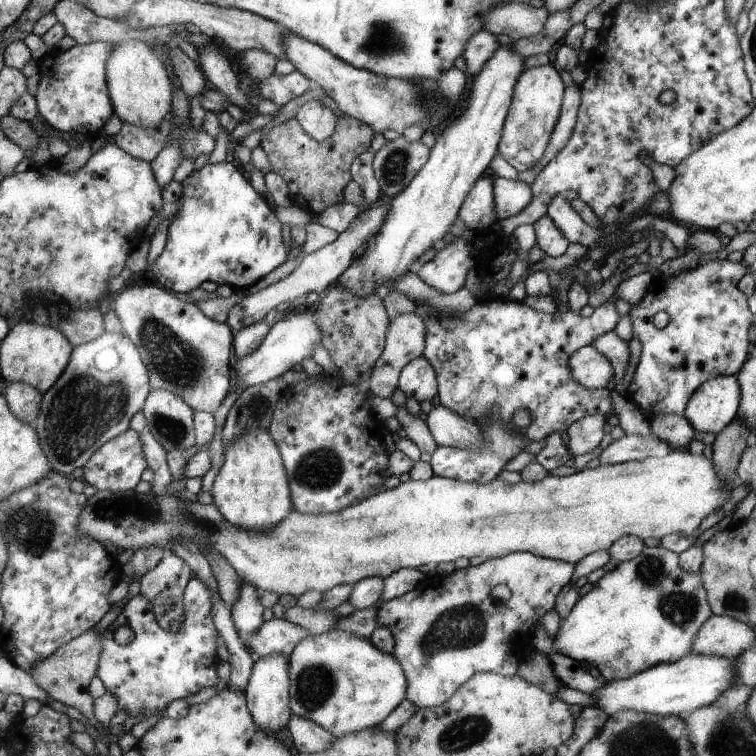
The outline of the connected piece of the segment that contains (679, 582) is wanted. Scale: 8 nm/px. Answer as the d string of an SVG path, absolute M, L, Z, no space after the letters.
M645 546L636 558L621 562L576 602L568 616L560 622L553 650L581 664L588 663L606 681L625 679L650 667L673 663L688 656L692 653L692 643L699 628L712 614L707 587L699 573L686 572L678 553L662 546Z

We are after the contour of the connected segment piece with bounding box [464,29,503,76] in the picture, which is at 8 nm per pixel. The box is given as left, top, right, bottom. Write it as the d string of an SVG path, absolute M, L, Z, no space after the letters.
M484 29L473 35L465 45L464 58L467 62L466 72L478 74L484 63L502 46L503 38Z

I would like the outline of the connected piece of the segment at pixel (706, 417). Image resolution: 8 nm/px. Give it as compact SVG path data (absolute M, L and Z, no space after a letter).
M736 375L708 379L687 402L683 415L698 433L718 436L737 418L742 389Z

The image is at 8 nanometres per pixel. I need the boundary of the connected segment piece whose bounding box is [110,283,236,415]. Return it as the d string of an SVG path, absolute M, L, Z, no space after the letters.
M133 283L122 286L121 290L118 291L118 294L112 294L112 298L110 298L111 306L110 308L115 311L118 318L120 319L122 330L131 337L135 344L138 346L139 351L143 355L144 364L147 365L147 371L150 373L150 383L152 389L164 389L176 396L179 396L184 400L186 404L190 405L190 408L193 408L194 412L196 411L206 411L207 413L214 413L222 404L224 398L228 394L230 389L230 367L233 364L233 340L236 332L232 330L232 327L224 321L216 322L212 320L212 318L208 318L201 310L198 308L198 305L195 303L184 302L172 294L172 292L168 292L164 287L160 285L146 284L146 286L136 286Z

